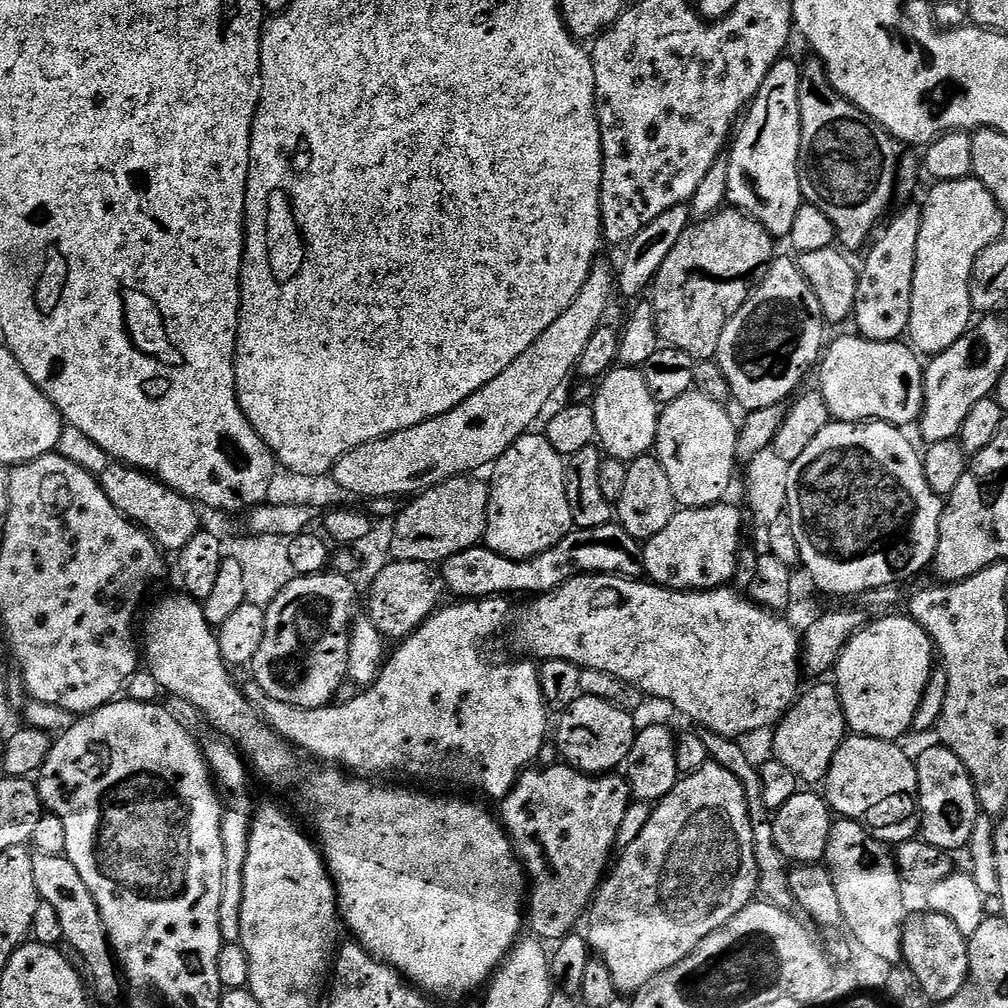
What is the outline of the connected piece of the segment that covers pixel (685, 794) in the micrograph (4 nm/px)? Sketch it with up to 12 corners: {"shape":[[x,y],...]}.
{"shape":[[689,771],[586,913],[641,992],[758,896],[742,782]]}

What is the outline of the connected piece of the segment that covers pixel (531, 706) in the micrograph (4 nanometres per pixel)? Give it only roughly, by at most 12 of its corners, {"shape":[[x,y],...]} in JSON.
{"shape":[[503,596],[433,612],[345,704],[251,708],[297,749],[504,799],[550,736]]}

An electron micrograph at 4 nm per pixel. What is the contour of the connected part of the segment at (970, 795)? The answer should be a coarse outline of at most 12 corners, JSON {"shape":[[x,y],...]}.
{"shape":[[958,754],[915,757],[918,832],[958,853],[982,815]]}

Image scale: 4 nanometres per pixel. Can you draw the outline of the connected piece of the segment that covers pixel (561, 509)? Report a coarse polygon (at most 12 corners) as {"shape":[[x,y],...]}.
{"shape":[[547,435],[499,461],[483,543],[531,560],[573,531],[570,472]]}

